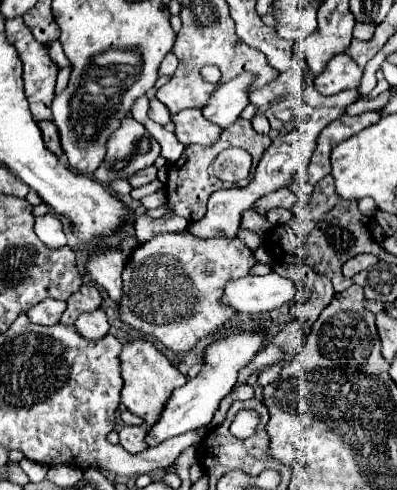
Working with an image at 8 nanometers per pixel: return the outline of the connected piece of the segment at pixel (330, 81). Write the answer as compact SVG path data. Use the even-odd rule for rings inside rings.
M346 53L330 59L328 67L314 79L314 87L322 95L334 95L344 89L356 89L362 79L362 69Z

